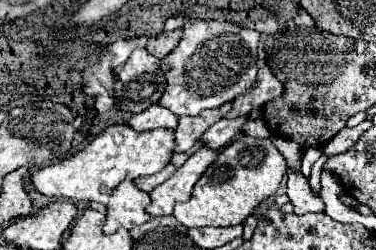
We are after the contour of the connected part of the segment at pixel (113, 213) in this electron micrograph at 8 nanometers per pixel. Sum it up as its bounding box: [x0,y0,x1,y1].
[103,181,151,233]

